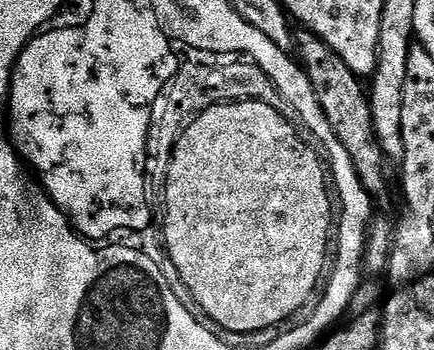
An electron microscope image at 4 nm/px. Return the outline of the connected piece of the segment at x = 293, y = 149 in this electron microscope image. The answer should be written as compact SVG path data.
M266 99L233 100L222 104L212 104L210 108L200 112L180 131L171 148L171 163L167 165L167 183L163 185L161 201L161 243L167 249L170 267L175 267L181 283L187 287L189 295L195 299L194 307L198 309L216 329L227 332L263 332L266 328L278 329L294 312L299 312L307 304L311 295L316 295L315 287L325 276L329 264L329 248L327 243L333 240L333 196L329 191L329 172L321 159L320 153L310 148L299 137L300 129L290 124L274 103Z

